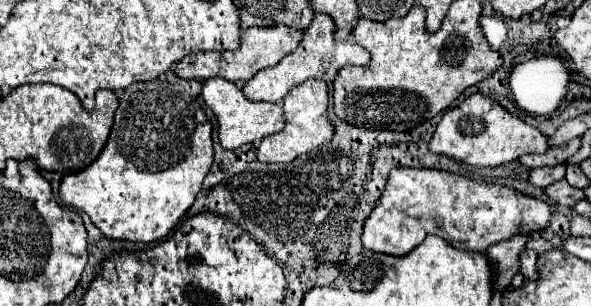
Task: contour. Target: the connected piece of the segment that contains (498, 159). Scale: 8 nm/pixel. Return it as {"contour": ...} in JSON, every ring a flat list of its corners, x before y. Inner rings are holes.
{"contour":[[479,93,451,107,441,117,427,147,431,153,469,163,473,167,499,167,519,159,525,153,545,153,549,149,547,137,541,131,505,111,491,97]]}

